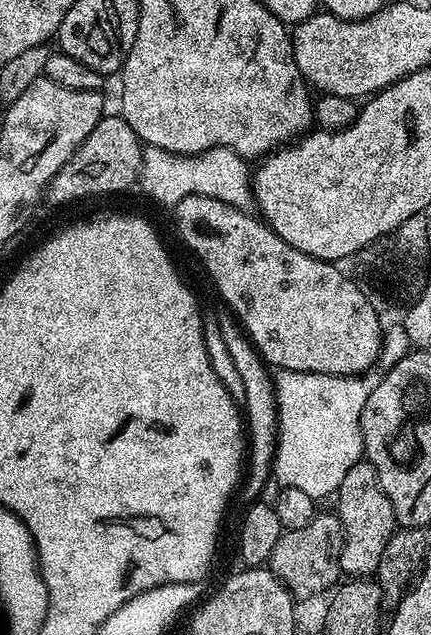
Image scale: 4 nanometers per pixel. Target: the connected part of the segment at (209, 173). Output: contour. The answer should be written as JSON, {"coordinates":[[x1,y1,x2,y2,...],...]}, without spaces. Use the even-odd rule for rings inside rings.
{"coordinates":[[146,147,142,150,140,189,152,200,159,201,167,207,178,205,180,199,188,195,204,195,246,211,252,205,252,177,248,169,246,173,246,165,247,162,239,153,233,153,224,147,206,149,203,153,193,155,169,153,163,149]]}

